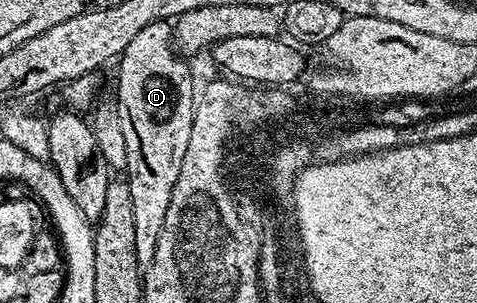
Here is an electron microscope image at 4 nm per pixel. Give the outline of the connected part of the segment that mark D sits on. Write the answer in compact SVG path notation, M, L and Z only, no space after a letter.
M156 20L155 26L145 26L127 44L127 50L122 52L119 57L117 68L117 93L115 99L117 107L121 110L121 118L124 120L123 138L127 141L127 162L124 171L127 175L127 181L131 192L131 203L134 206L135 216L135 252L138 255L138 262L141 266L148 266L153 263L156 247L159 246L159 236L163 234L163 222L167 222L167 206L171 206L171 190L175 190L175 182L179 178L179 170L183 166L183 154L187 154L187 146L191 142L191 130L193 129L193 114L195 111L195 96L193 100L193 76L189 73L189 68L184 64L186 61L175 51L175 41L173 39L174 25L168 20Z

